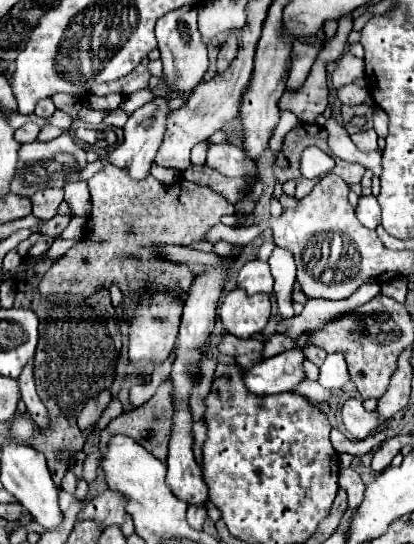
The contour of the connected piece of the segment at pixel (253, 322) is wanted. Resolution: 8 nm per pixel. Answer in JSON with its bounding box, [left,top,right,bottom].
[219,288,271,338]

